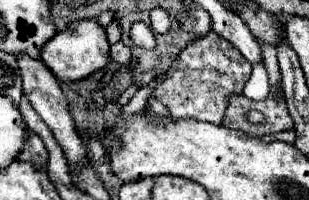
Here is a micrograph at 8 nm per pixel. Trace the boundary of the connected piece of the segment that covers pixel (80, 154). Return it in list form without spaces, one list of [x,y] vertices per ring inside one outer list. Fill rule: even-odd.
[[[19,56],[17,60],[19,60],[19,68],[21,68],[21,78],[23,78],[23,94],[29,98],[29,102],[33,104],[33,108],[41,116],[41,120],[51,128],[55,140],[63,148],[63,154],[67,158],[67,166],[69,168],[85,166],[89,162],[87,148],[75,130],[75,122],[69,112],[69,102],[67,102],[65,94],[61,92],[59,82],[55,80],[55,76],[51,76],[51,72],[45,68],[45,64],[41,60],[31,60],[29,56]],[[73,130],[75,130],[75,134],[73,134]]]

